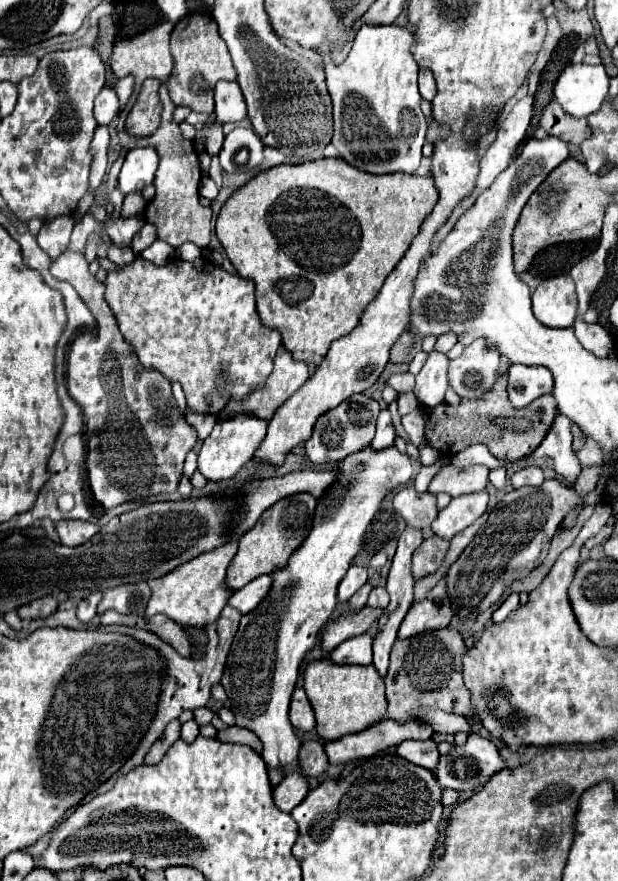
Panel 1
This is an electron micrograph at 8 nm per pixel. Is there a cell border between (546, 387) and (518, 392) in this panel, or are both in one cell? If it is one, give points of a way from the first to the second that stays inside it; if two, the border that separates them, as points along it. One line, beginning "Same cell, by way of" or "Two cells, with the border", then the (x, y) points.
Same cell, by way of (544, 379), (532, 383), (525, 400)

